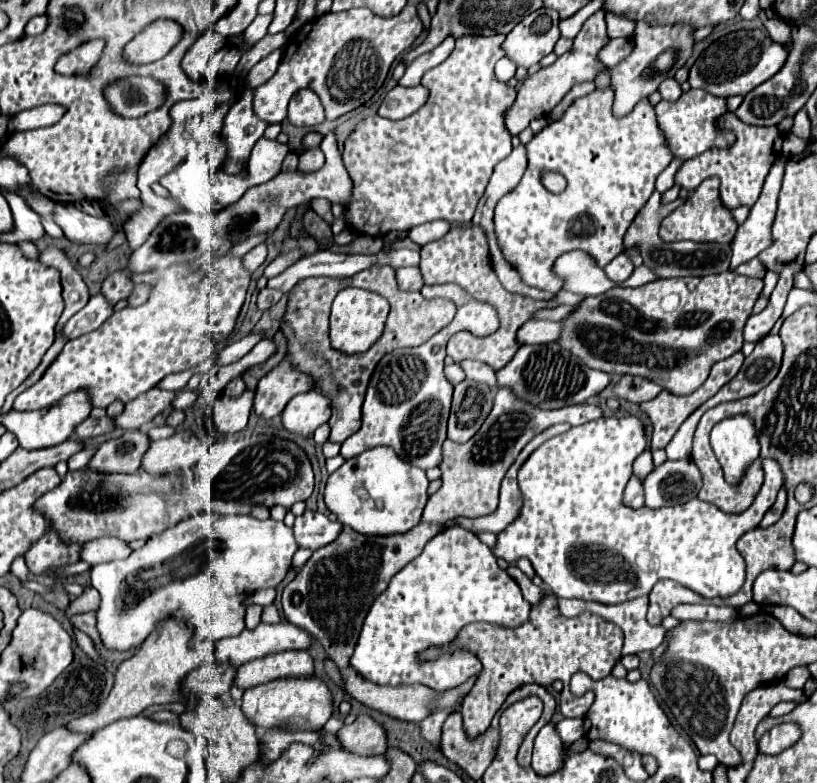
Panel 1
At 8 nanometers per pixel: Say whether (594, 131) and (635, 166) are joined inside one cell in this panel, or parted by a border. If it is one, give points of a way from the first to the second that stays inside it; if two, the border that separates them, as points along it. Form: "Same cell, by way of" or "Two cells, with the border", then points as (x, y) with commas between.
Same cell, by way of (619, 176)

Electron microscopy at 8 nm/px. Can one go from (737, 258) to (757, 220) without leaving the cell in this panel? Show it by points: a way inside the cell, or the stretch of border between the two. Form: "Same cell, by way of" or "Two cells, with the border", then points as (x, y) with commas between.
Same cell, by way of (748, 238)

